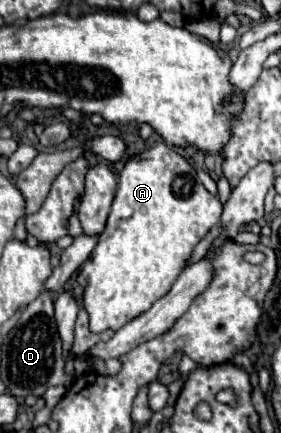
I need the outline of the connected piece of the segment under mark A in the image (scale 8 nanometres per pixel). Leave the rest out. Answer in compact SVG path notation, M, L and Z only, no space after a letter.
M156 142L144 152L126 158L122 172L118 174L118 190L110 206L106 228L100 234L92 256L76 272L76 282L84 288L84 308L90 316L92 332L100 334L106 328L118 330L162 298L184 270L186 260L200 238L218 224L220 212L220 200L204 188L192 162L164 142Z

